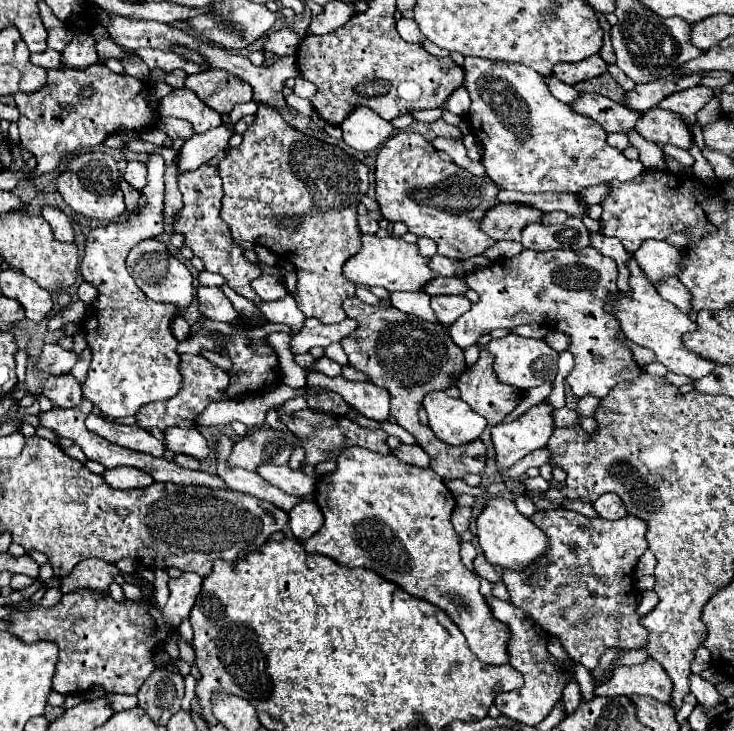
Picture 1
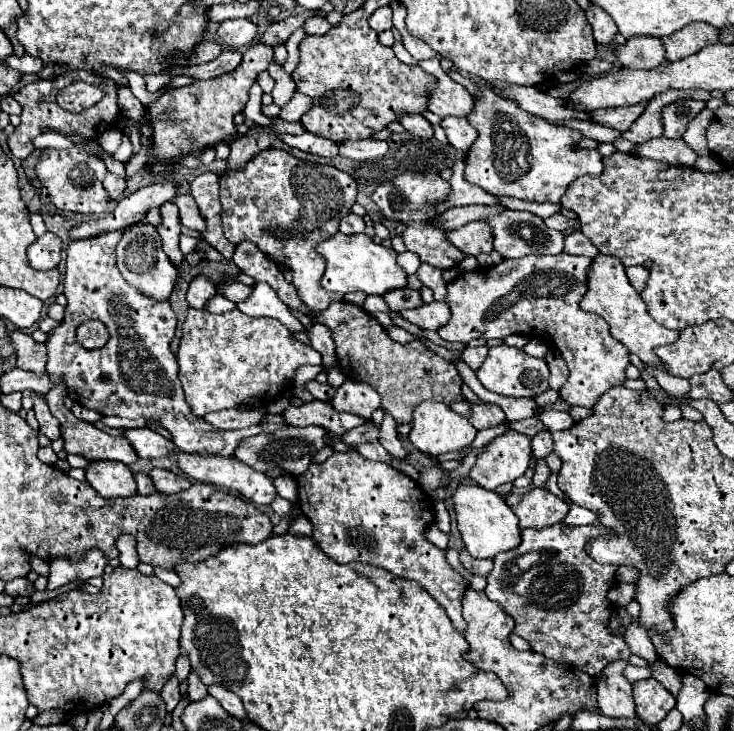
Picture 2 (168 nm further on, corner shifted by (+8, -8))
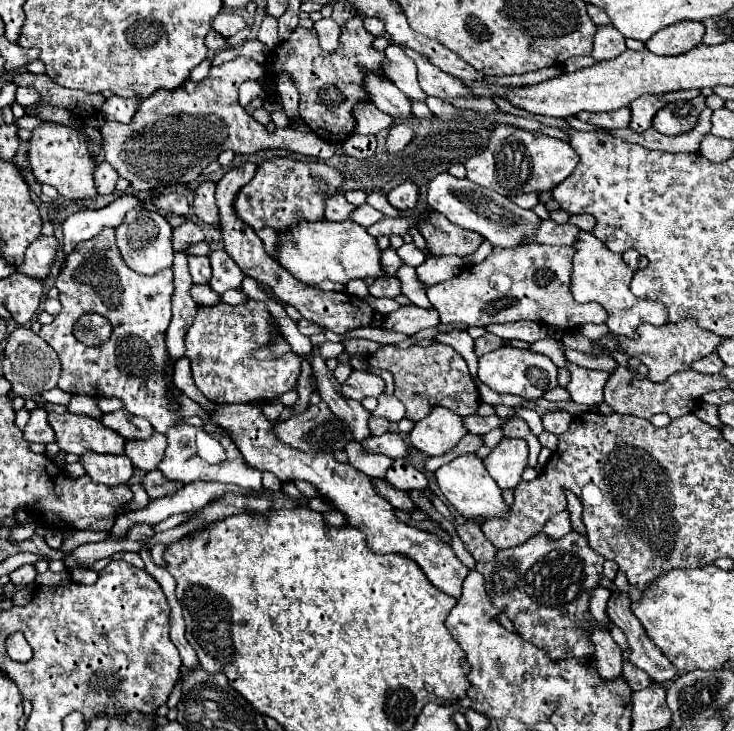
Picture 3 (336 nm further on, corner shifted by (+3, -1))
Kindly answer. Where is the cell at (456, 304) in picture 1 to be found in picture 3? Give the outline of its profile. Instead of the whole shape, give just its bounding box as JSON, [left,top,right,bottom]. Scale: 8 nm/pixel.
[387,305,439,335]

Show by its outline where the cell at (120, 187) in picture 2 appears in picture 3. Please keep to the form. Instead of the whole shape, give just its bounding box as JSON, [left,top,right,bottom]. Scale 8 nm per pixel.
[95,161,119,195]

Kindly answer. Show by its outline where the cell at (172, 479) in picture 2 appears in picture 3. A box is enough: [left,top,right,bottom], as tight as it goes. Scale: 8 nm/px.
[143,471,183,499]

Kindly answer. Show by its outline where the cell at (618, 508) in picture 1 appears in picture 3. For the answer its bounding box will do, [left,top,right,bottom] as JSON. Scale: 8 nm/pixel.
[541,511,571,539]

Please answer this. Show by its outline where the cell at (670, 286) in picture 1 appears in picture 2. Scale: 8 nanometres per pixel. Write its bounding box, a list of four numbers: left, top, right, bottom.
[626,266,650,292]

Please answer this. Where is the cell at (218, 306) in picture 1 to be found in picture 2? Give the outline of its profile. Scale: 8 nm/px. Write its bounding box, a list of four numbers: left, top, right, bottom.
[186,276,216,310]

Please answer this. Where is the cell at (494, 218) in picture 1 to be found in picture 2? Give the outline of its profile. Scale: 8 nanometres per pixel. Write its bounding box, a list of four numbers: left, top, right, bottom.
[446,222,492,256]

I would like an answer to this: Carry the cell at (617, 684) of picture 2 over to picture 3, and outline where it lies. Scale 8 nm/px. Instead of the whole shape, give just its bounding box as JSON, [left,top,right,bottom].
[591,629,623,681]

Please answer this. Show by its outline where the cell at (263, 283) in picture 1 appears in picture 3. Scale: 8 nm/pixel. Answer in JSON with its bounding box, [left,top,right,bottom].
[209,251,243,293]

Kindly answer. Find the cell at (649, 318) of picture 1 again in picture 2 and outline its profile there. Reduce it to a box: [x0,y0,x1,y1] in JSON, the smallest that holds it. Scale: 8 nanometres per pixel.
[580,254,678,366]

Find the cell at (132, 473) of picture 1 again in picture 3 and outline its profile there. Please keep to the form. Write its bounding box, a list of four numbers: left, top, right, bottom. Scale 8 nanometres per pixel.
[79,453,133,485]

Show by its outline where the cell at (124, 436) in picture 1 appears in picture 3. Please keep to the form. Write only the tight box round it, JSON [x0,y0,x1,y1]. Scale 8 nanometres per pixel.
[49,413,125,453]

